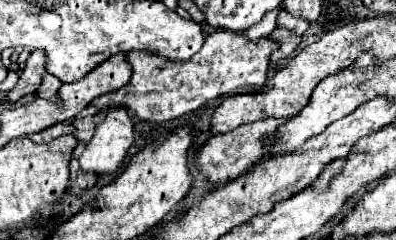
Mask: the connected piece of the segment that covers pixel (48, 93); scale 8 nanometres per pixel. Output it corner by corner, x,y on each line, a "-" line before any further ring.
44,75
44,79
42,79
42,85
40,85
40,89
36,91
38,93
38,97
42,97
42,99
46,99
46,101
56,101
58,99
58,89
60,89
60,81
54,77
54,75

